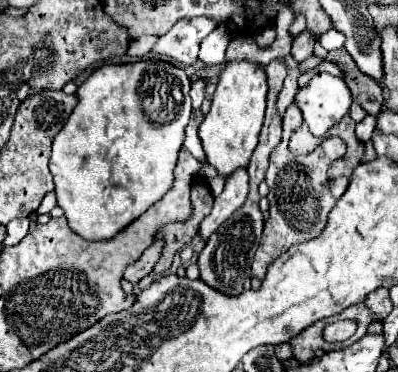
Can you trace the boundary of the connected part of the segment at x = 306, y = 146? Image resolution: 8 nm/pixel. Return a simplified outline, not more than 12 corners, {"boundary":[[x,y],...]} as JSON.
{"boundary":[[307,124],[291,134],[289,150],[309,154],[323,138],[313,136]]}

